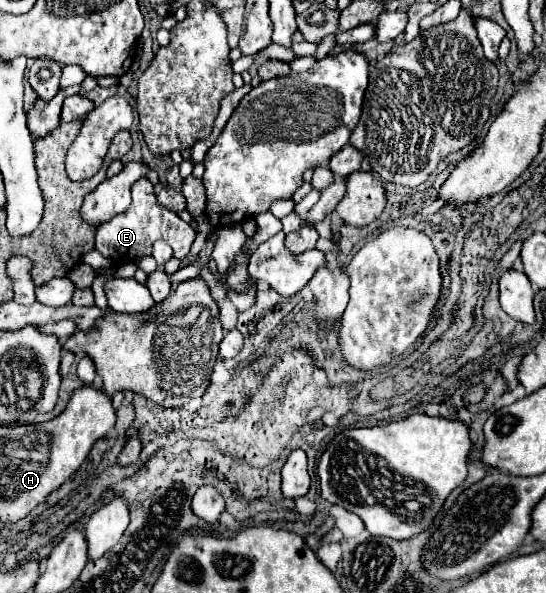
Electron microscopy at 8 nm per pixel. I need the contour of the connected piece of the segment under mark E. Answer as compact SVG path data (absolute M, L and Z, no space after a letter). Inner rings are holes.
M139 179L133 189L133 203L127 209L127 213L117 215L115 219L103 223L97 227L97 235L95 235L95 249L113 261L113 265L119 263L127 263L127 261L135 261L139 257L151 255L153 243L155 241L165 241L173 247L173 253L177 259L185 259L189 253L191 243L195 241L195 231L191 223L185 223L177 213L171 213L167 209L161 209L153 191L153 185L149 183L149 179Z

